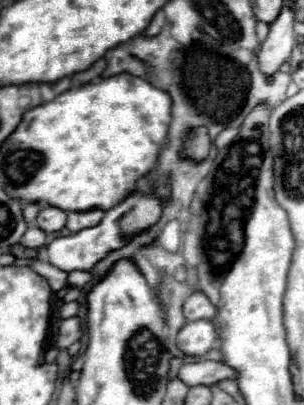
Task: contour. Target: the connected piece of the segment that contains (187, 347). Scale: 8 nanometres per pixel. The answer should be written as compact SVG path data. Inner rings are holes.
M209 320L187 322L177 334L177 348L187 356L205 356L219 340L217 328Z

